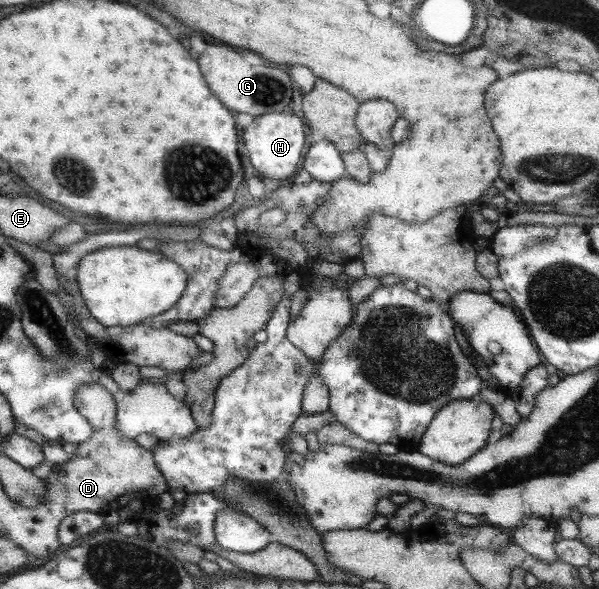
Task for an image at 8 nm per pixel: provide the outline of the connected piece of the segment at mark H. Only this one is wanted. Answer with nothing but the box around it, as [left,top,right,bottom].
[243,112,305,180]

